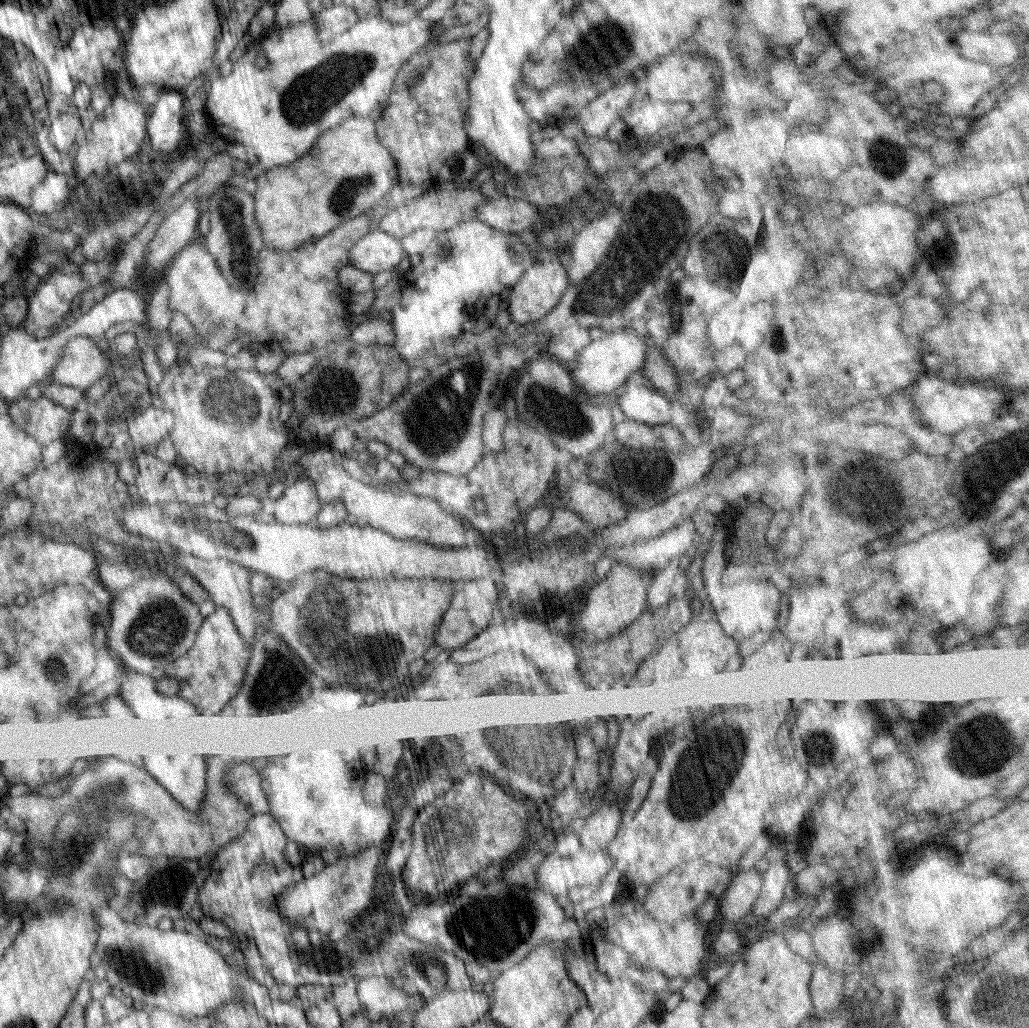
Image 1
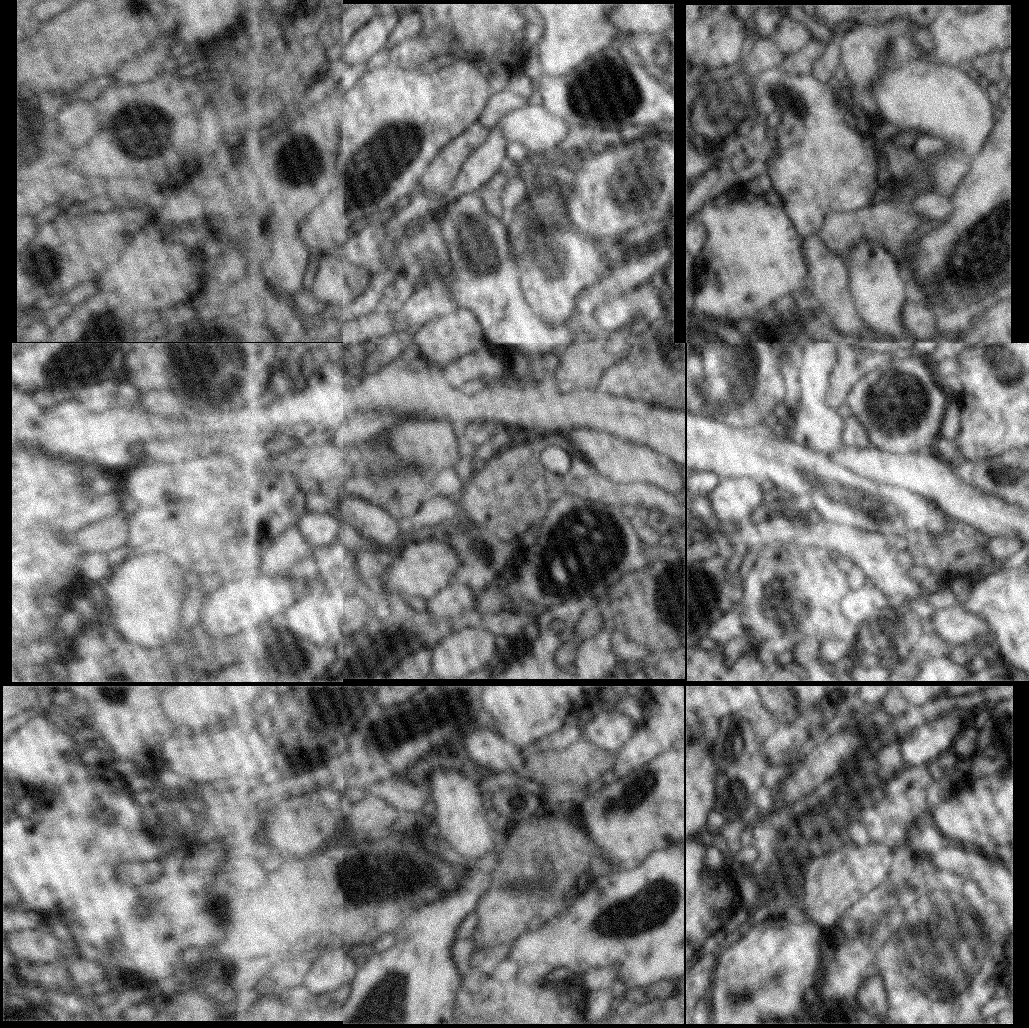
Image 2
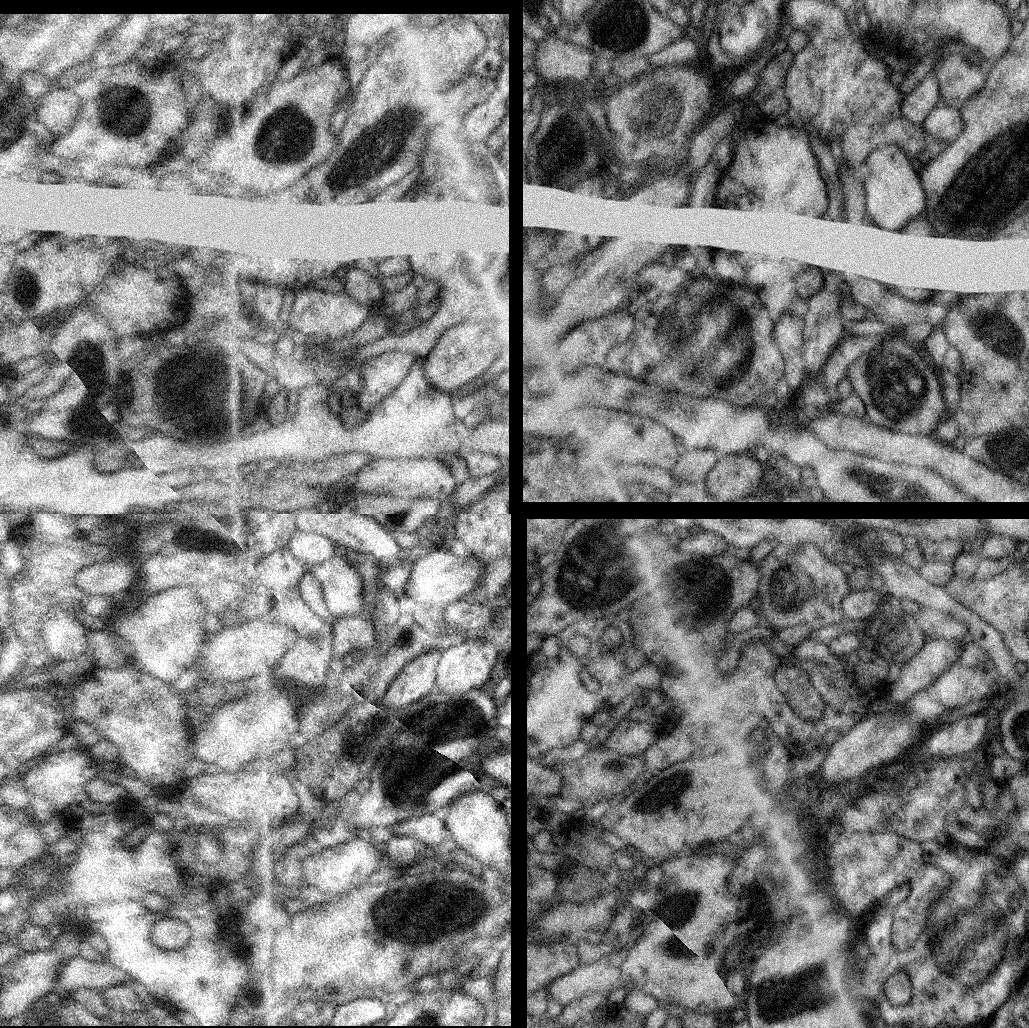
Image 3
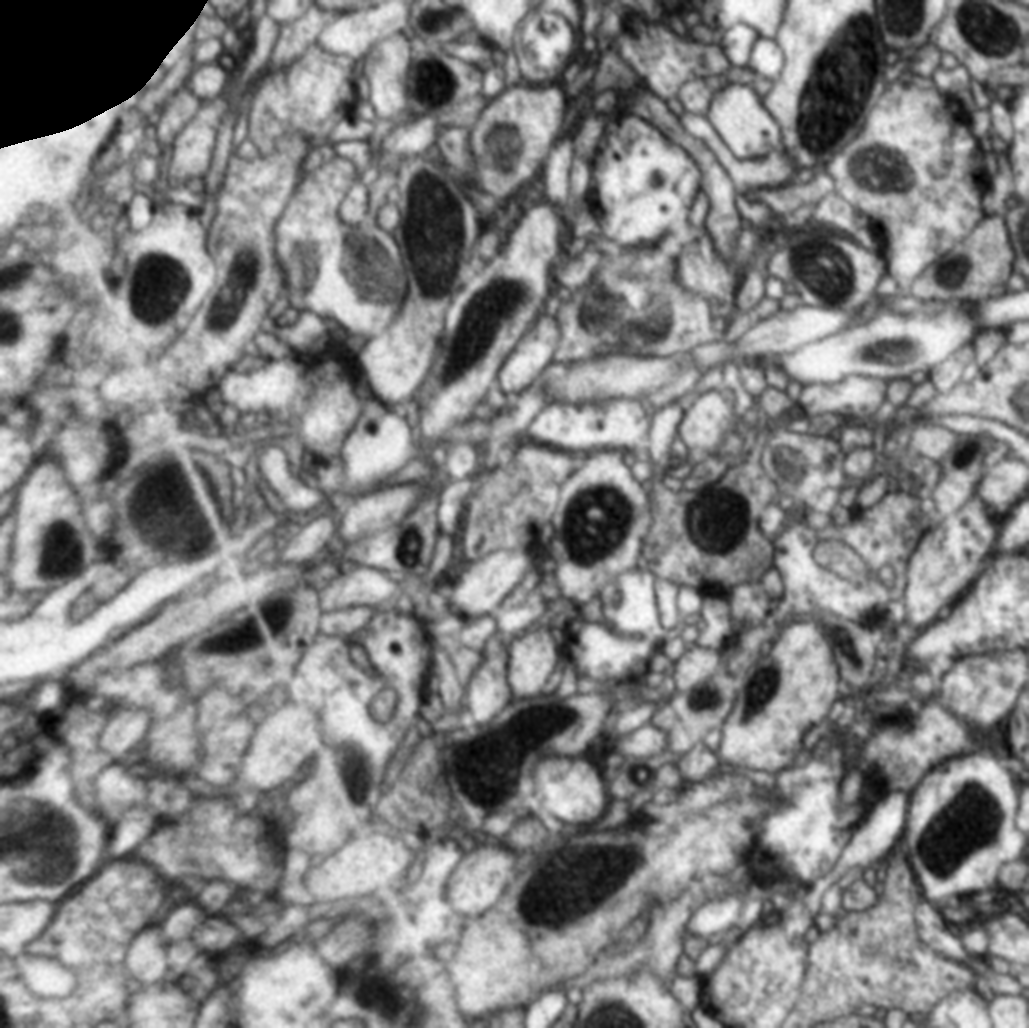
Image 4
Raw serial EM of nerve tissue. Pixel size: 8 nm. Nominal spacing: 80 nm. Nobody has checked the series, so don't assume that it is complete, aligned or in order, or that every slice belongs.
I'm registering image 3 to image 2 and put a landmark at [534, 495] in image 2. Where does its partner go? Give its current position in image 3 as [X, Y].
[546, 497]

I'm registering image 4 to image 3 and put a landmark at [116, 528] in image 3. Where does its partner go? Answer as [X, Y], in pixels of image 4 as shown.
[122, 672]

